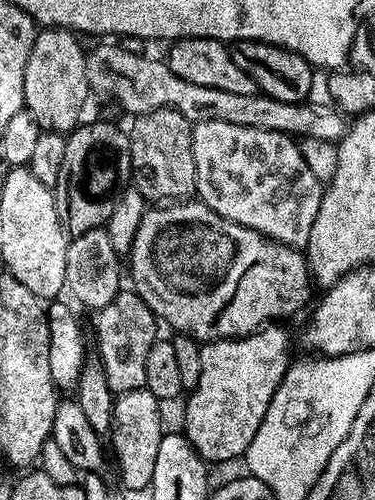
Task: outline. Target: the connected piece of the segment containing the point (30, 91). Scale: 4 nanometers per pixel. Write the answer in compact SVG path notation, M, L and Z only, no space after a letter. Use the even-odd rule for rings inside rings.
M42 28L34 35L32 52L28 56L28 64L24 68L24 100L25 109L35 117L36 124L42 130L69 132L83 121L82 109L86 101L92 98L86 71L87 51L78 43L79 35L65 28Z

